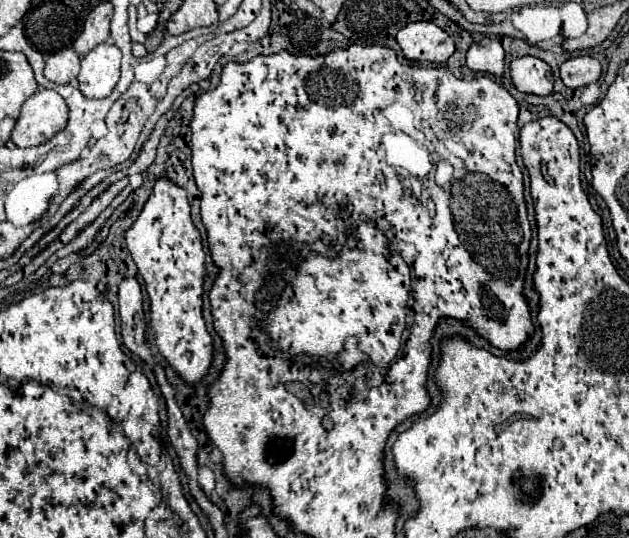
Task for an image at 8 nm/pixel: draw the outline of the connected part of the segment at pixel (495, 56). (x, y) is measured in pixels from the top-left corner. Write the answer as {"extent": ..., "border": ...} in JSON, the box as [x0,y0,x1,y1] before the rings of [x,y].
{"extent":[467,37,505,75],"border":[[[483,37],[479,43],[473,43],[467,51],[467,67],[471,71],[501,75],[505,69],[501,41],[493,37]]]}

